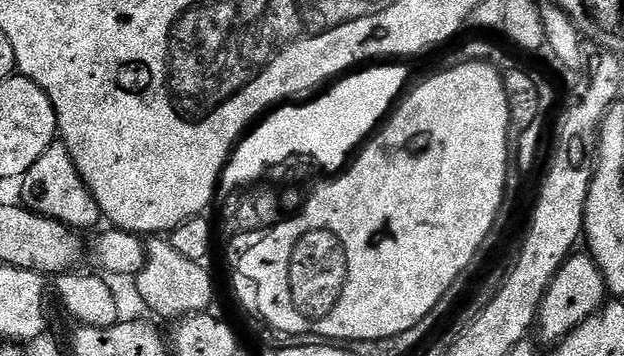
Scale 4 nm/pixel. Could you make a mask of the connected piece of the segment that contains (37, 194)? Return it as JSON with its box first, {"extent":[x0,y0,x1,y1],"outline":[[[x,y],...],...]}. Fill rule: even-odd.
{"extent":[21,142,103,230],"outline":[[[56,142],[33,162],[29,171],[21,177],[23,184],[22,207],[30,208],[39,216],[48,216],[58,224],[72,230],[91,228],[103,220],[101,206],[97,206],[97,198],[87,189],[87,183],[81,178],[69,150],[61,142]]]}

